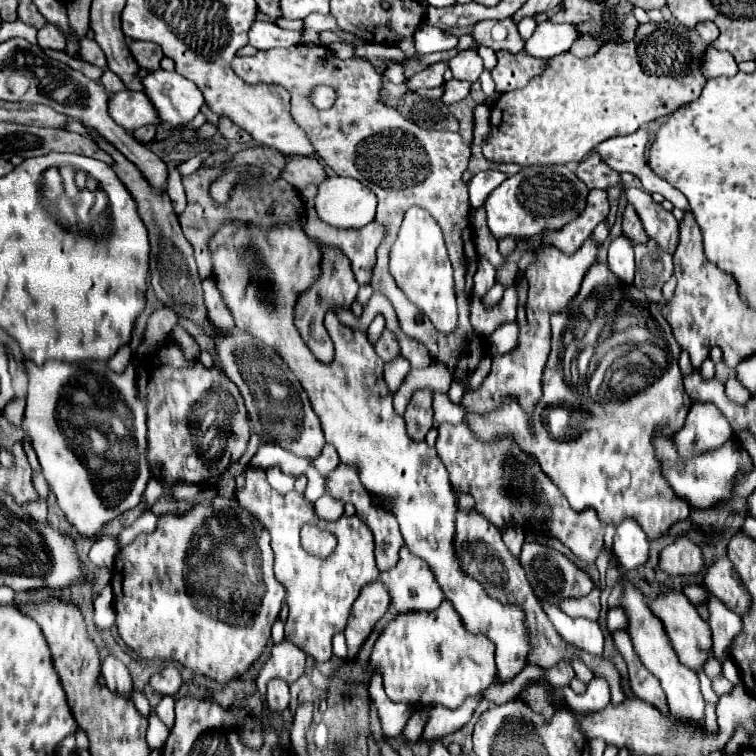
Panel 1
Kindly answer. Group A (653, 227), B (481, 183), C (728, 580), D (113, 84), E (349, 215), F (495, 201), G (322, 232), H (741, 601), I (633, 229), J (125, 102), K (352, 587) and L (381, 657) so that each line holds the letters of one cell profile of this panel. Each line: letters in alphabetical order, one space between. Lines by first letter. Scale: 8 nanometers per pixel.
A
B
C H
D
E
F
G
I
J
K
L

